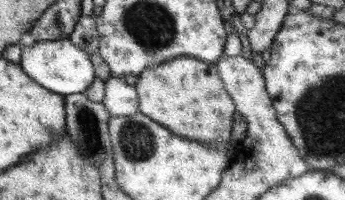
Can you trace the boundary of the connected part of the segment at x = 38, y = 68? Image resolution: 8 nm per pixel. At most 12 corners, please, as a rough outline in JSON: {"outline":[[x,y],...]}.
{"outline":[[69,39],[22,46],[22,70],[48,91],[85,93],[91,54]]}

